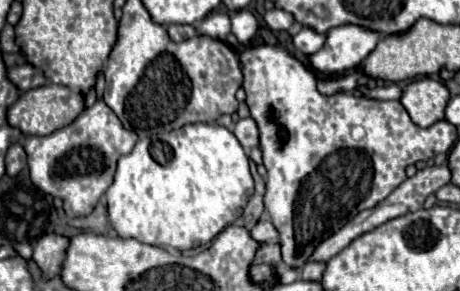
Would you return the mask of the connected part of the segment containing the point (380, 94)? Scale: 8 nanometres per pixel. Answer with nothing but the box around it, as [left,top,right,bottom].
[356,84,402,100]

